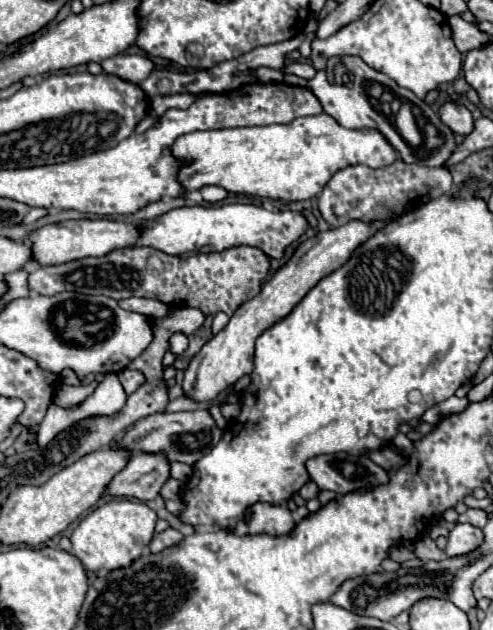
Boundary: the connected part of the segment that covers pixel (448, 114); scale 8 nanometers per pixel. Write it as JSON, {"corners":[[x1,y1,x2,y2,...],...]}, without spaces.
{"corners":[[453,102,441,104,439,118,443,124,447,124,453,132,461,136,467,136,473,130,473,116,463,104,453,104]]}

